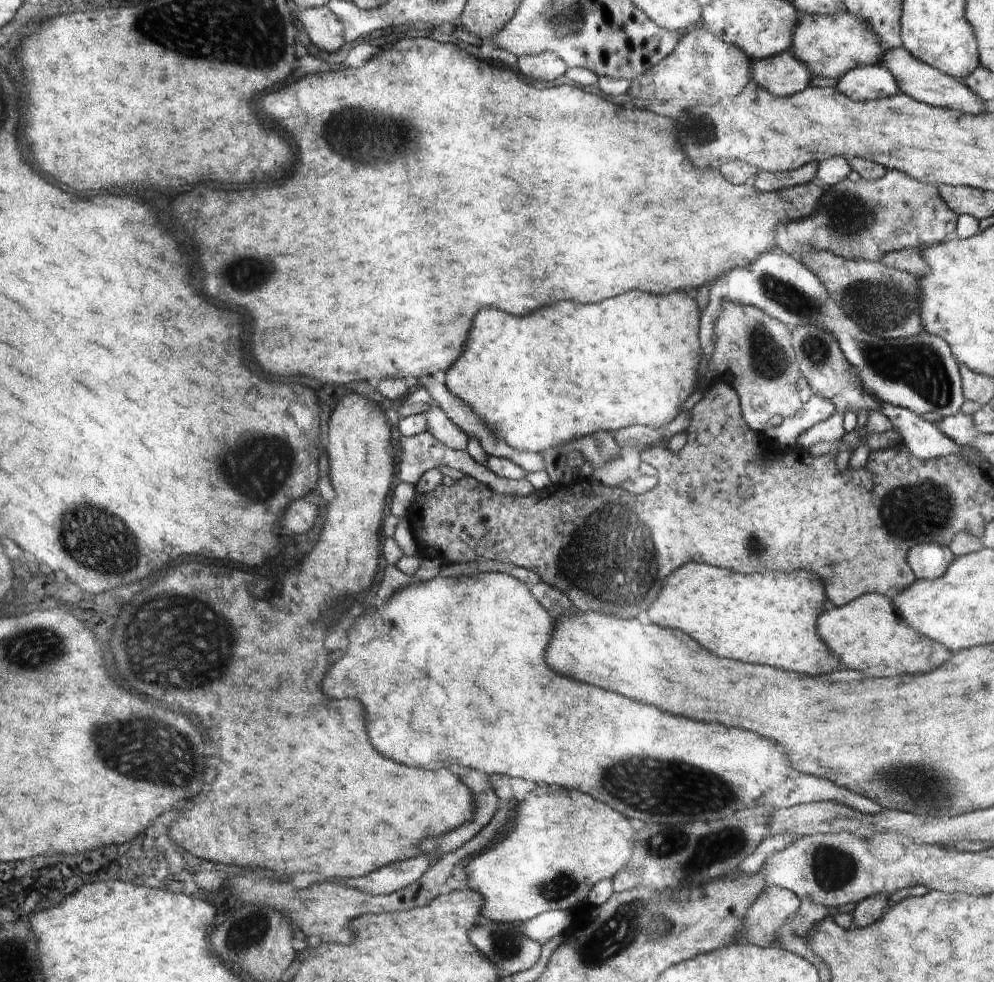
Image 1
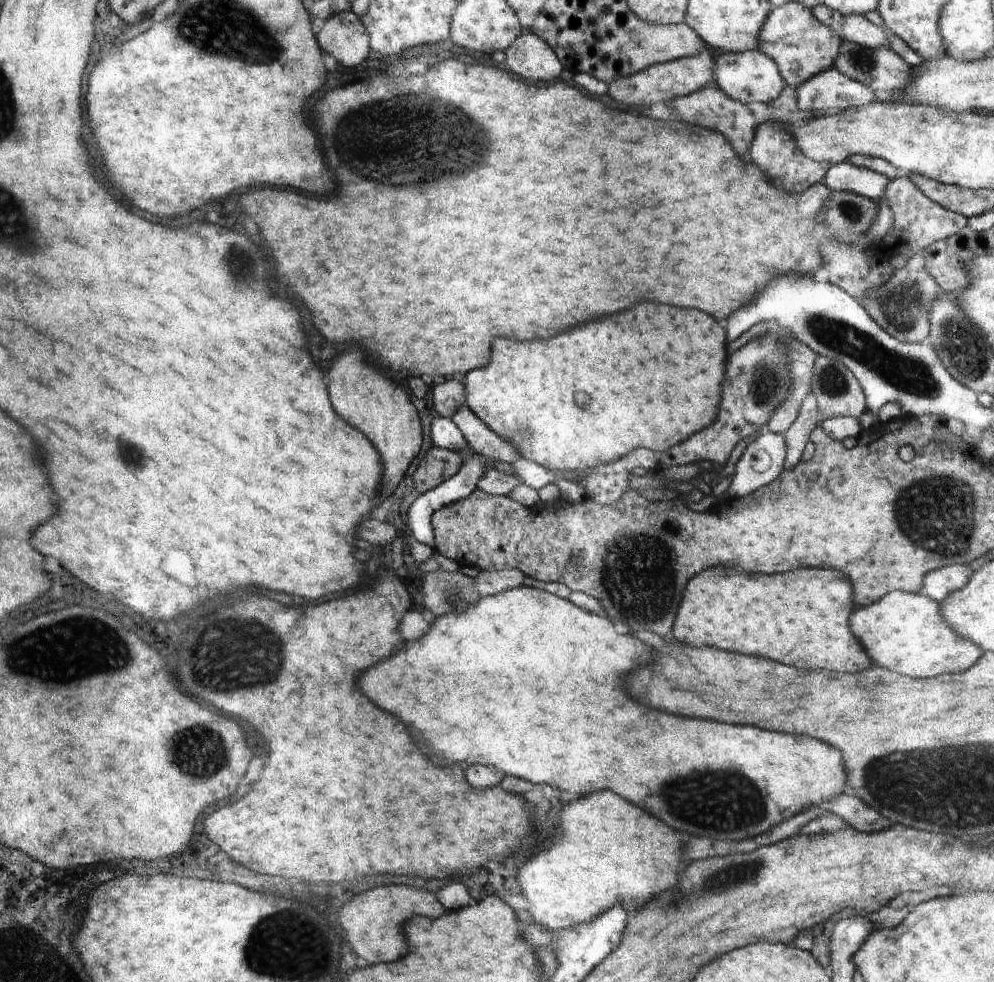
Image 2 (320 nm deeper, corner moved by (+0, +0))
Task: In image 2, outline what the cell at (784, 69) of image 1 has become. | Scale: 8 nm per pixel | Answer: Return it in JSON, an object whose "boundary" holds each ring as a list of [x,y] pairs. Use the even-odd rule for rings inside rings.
{"boundary":[[[758,49],[743,53],[716,52],[714,60],[716,70],[713,83],[730,98],[742,104],[773,101],[786,86],[776,62]]]}

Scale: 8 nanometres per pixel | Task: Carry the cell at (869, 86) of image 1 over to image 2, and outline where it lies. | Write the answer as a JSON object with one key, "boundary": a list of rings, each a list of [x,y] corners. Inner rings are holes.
{"boundary":[[[834,66],[795,88],[796,102],[802,110],[825,110],[842,113],[848,107],[874,102],[875,93],[868,85],[854,81]]]}

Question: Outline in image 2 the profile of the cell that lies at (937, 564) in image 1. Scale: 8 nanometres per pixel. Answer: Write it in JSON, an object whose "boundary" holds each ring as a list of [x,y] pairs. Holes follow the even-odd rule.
{"boundary":[[[970,565],[944,566],[940,570],[930,572],[930,576],[926,576],[926,588],[922,588],[922,594],[930,596],[932,600],[944,602],[946,596],[964,588],[972,575]]]}

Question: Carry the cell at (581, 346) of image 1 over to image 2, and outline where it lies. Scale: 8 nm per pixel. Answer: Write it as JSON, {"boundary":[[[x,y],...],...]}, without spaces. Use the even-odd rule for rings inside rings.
{"boundary":[[[640,302],[630,312],[620,312],[618,316],[604,316],[602,320],[590,320],[590,324],[582,324],[556,336],[548,342],[508,342],[506,338],[494,340],[494,360],[486,368],[469,372],[466,377],[465,404],[478,416],[482,422],[498,433],[505,442],[509,443],[520,457],[536,462],[548,470],[564,472],[573,470],[585,472],[596,467],[613,463],[632,452],[634,448],[650,448],[651,451],[668,452],[672,447],[684,443],[698,431],[709,427],[716,419],[721,406],[722,383],[725,380],[726,366],[726,332],[718,322],[700,310],[684,310],[664,304]]]}

